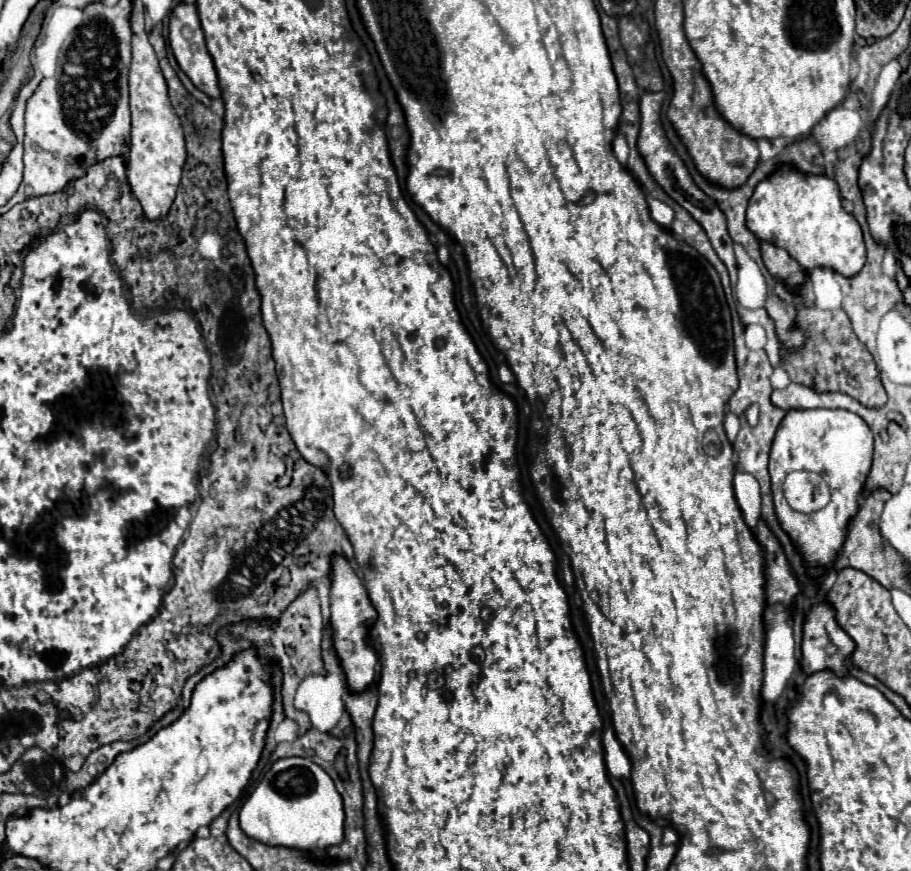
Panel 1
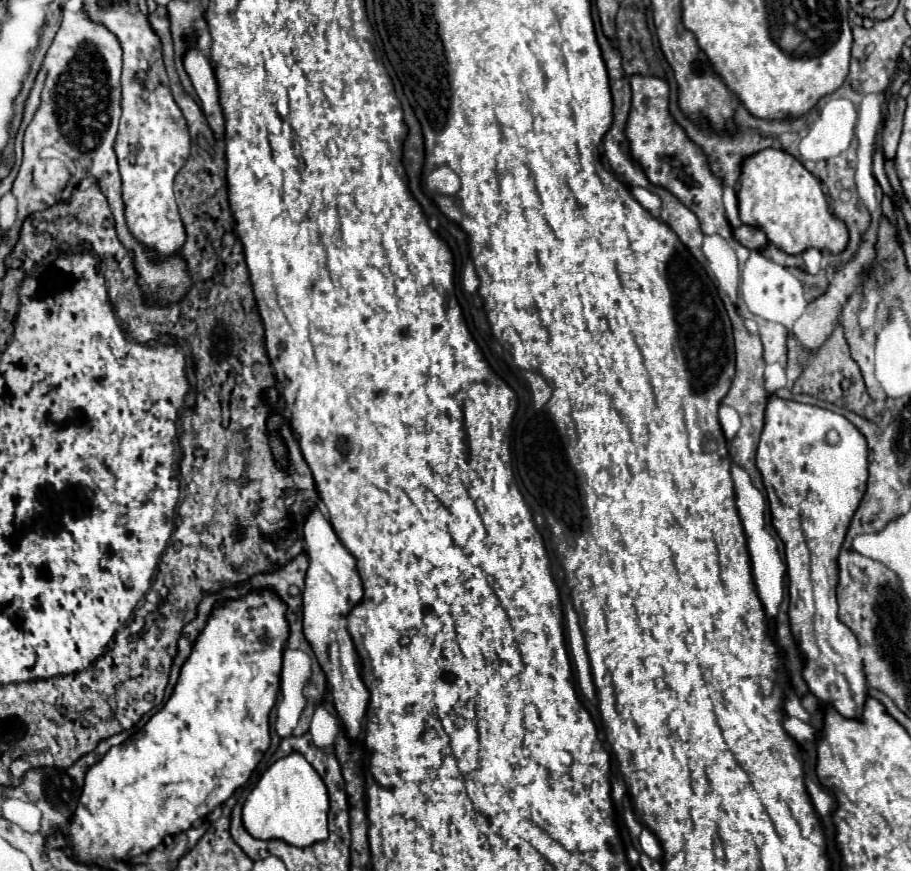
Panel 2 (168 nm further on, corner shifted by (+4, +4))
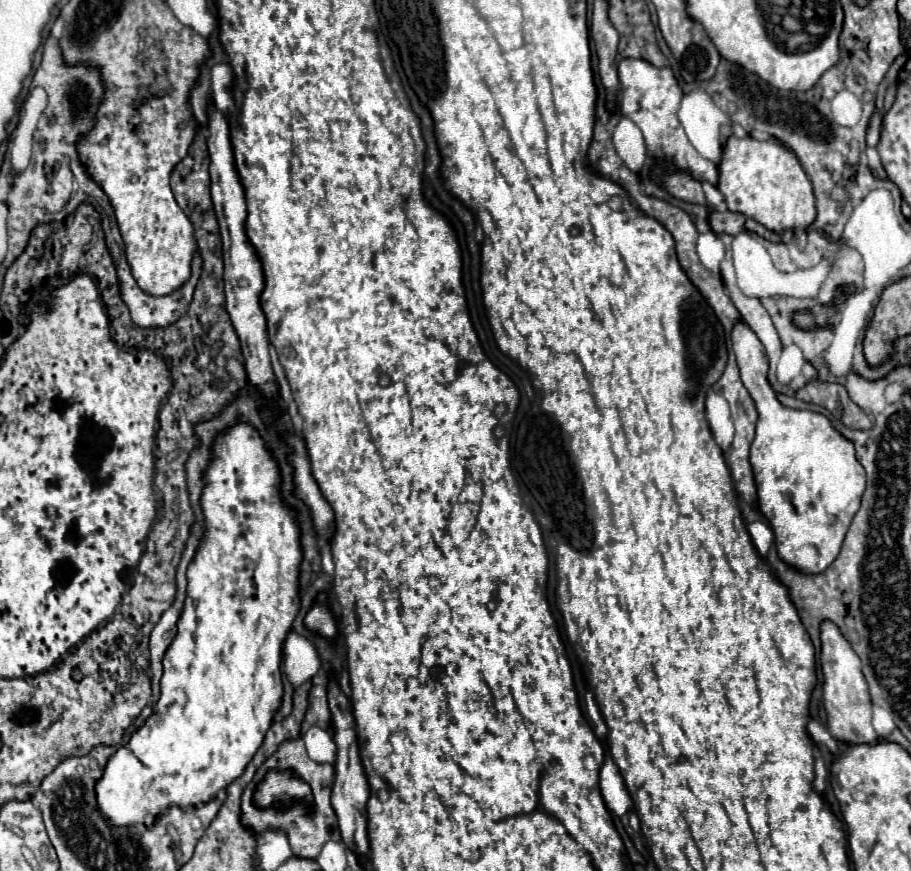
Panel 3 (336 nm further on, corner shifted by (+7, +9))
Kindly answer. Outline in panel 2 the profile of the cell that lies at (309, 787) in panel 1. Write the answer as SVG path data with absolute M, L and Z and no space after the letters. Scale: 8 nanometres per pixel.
M291 753L273 763L249 793L243 805L243 825L257 839L283 839L295 847L307 847L327 839L329 795L317 771L301 757Z

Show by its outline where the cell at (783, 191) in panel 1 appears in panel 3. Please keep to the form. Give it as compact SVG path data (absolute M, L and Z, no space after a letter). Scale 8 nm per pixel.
M730 136L722 152L722 162L718 164L718 190L724 194L730 212L740 212L748 218L754 218L764 228L776 234L784 234L786 230L796 230L796 228L808 230L816 220L816 198L814 198L812 182L808 180L804 168L800 166L798 158L790 148L784 148L782 144L770 140L760 142L750 136L746 138Z

